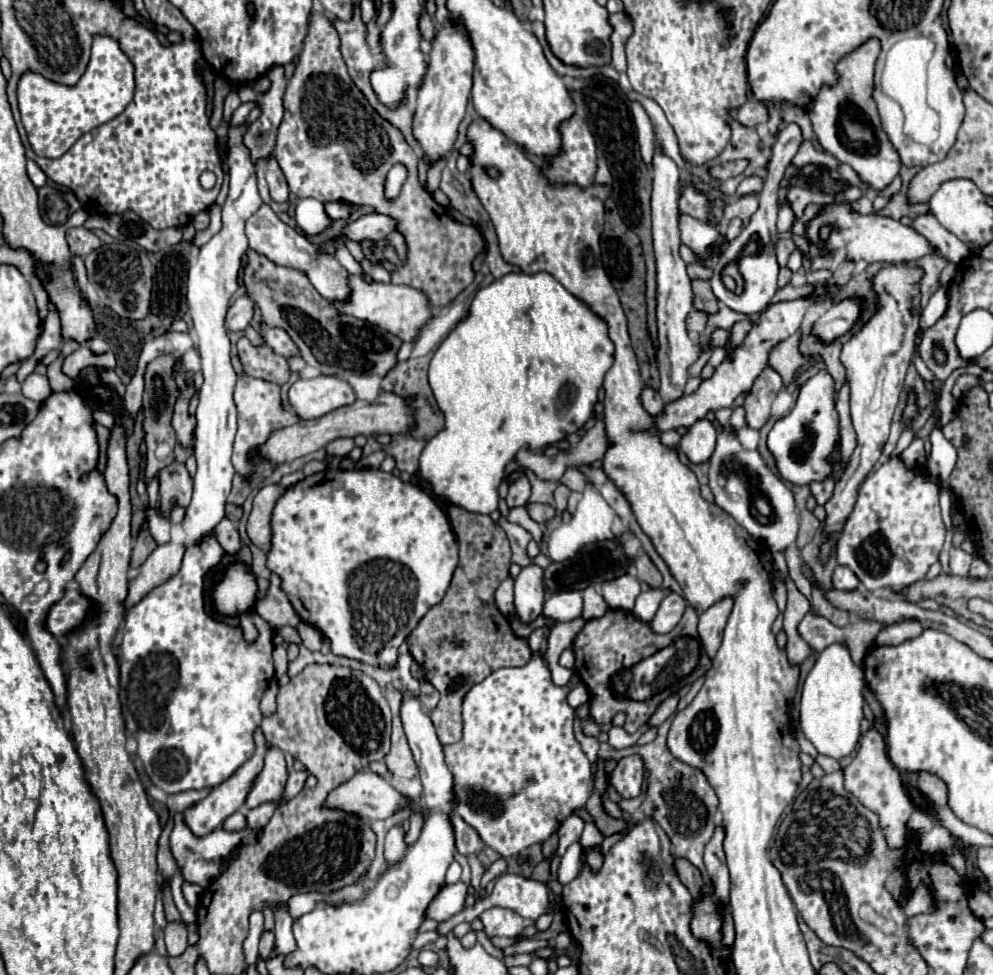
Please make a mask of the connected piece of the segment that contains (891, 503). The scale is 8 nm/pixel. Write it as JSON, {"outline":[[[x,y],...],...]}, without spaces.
{"outline":[[[901,456],[887,460],[859,488],[857,504],[837,540],[837,562],[849,566],[867,590],[923,580],[945,542],[939,492],[939,482],[923,468],[909,468]]]}

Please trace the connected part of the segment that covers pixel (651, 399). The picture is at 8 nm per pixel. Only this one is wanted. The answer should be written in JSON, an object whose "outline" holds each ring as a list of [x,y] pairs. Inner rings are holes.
{"outline":[[[643,388],[643,394],[641,394],[641,402],[643,402],[643,408],[653,414],[653,416],[663,416],[663,410],[665,410],[665,404],[659,396],[657,390],[651,390],[651,388]]]}

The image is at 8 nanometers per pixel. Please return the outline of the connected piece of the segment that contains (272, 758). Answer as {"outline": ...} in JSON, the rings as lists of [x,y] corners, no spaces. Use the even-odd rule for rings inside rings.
{"outline":[[[267,748],[265,766],[253,784],[245,806],[257,808],[265,802],[283,804],[283,790],[287,784],[287,776],[289,776],[289,770],[287,770],[283,752],[277,748]]]}

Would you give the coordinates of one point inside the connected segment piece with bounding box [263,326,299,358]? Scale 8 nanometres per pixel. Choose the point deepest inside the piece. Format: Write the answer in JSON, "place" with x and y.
{"place":[278,339]}

